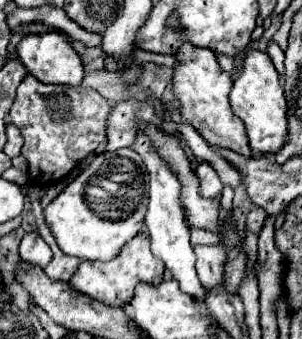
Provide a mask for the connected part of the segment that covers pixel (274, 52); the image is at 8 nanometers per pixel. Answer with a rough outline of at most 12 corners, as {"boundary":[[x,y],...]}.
{"boundary":[[270,40],[267,54],[278,73],[285,75],[284,52],[279,45]]}

